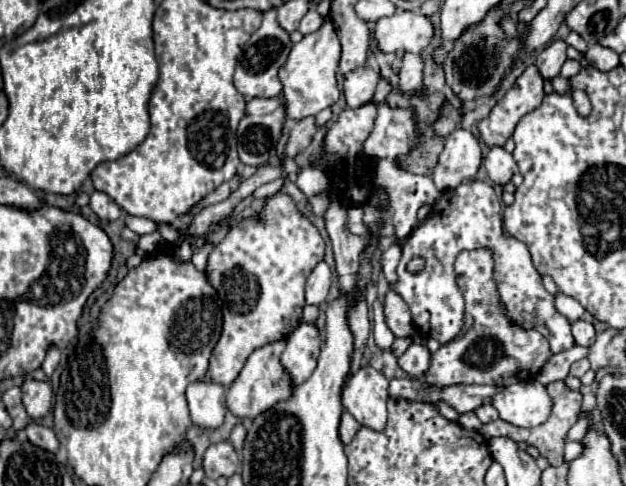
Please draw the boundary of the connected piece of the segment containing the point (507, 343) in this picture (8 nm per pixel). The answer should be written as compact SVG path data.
M474 249L474 251L462 251L456 259L456 279L460 285L460 291L466 299L464 309L464 331L454 337L454 341L448 341L446 345L440 345L438 351L432 353L432 363L426 373L426 383L430 385L456 385L456 383L478 383L478 385L512 385L522 381L530 381L538 375L542 365L550 359L552 351L548 341L538 333L536 329L522 329L514 325L506 317L506 307L502 305L498 297L498 287L494 281L494 257L492 249Z

